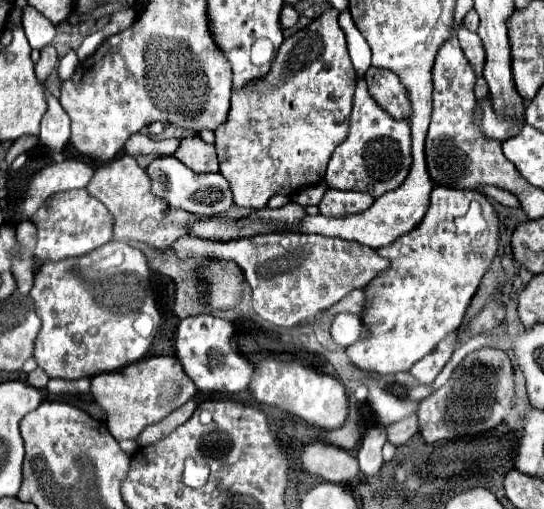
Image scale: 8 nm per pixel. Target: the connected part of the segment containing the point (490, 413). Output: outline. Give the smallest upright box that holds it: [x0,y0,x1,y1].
[419,348,515,442]

